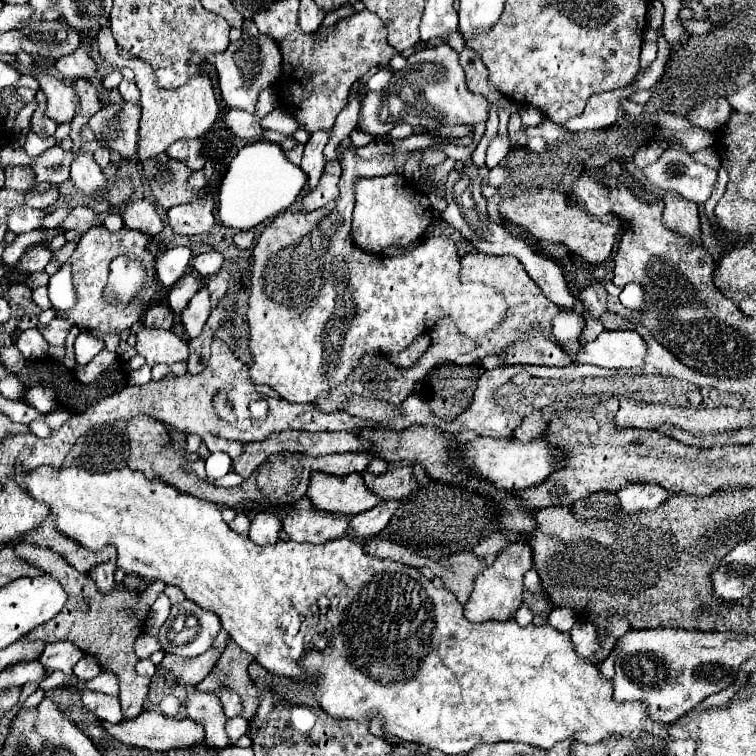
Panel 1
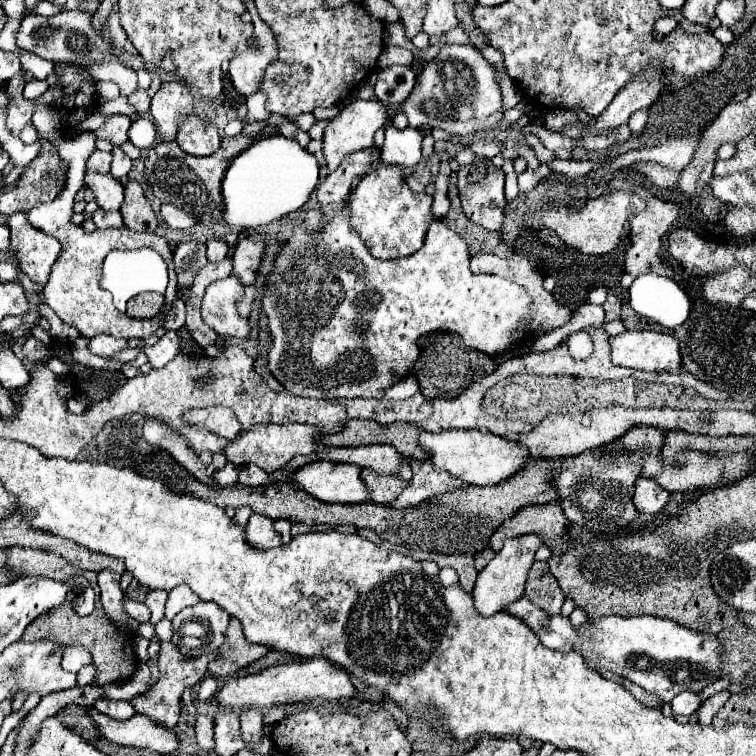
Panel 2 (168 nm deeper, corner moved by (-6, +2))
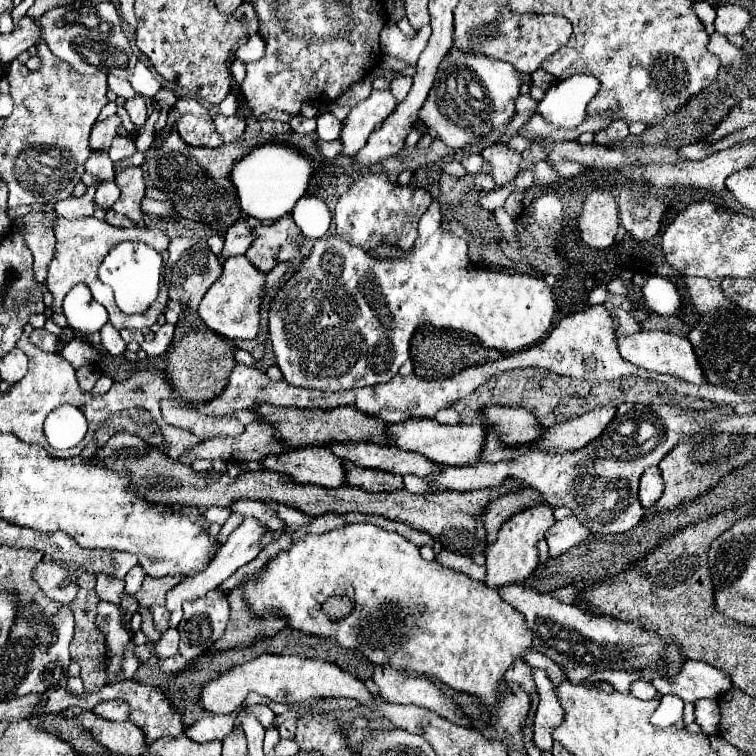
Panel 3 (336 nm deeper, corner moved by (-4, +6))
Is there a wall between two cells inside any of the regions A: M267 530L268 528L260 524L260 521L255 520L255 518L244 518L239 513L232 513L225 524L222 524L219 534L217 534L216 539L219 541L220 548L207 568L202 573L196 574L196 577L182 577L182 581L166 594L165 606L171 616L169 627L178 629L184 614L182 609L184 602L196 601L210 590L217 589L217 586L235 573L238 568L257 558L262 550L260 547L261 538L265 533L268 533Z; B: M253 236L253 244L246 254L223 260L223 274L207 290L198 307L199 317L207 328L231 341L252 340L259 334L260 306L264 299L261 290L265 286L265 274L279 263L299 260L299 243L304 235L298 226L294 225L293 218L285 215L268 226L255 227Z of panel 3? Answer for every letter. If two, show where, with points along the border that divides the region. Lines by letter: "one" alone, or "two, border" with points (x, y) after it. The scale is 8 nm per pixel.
A: two, border (244, 518), (232, 532), (220, 545)
B: two, border (244, 254), (258, 269), (266, 272)

